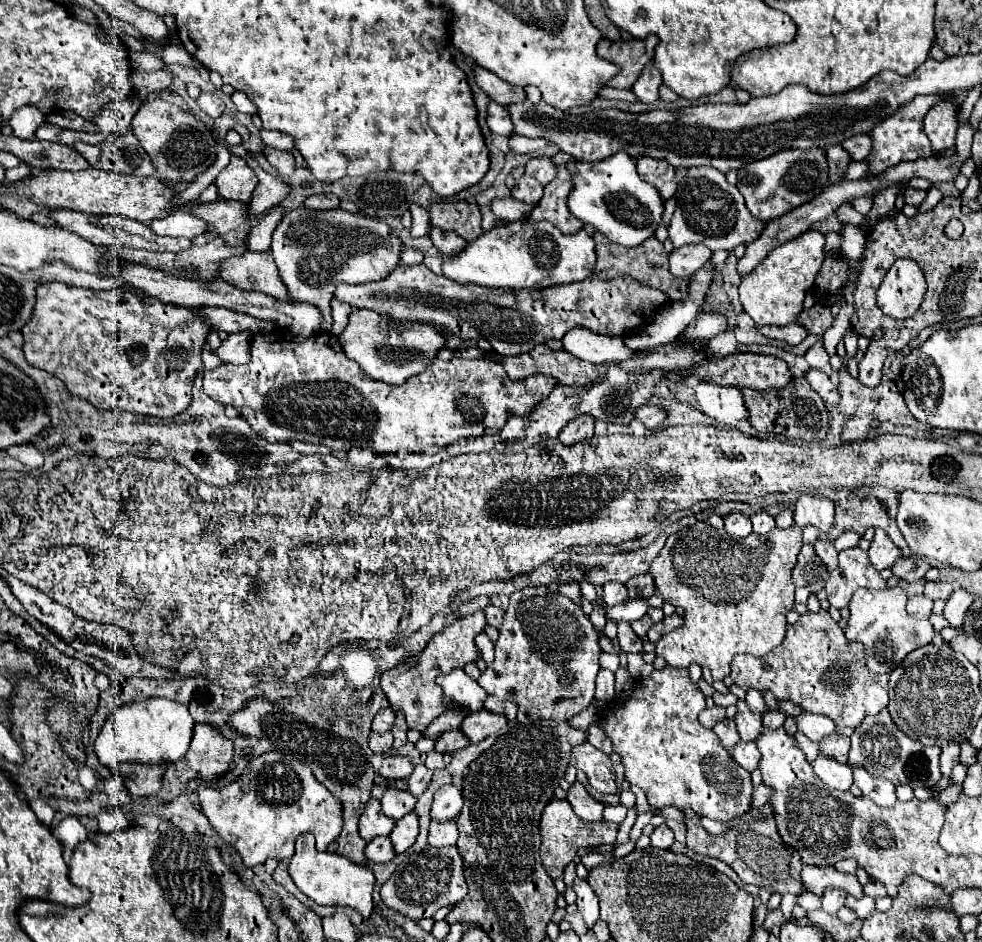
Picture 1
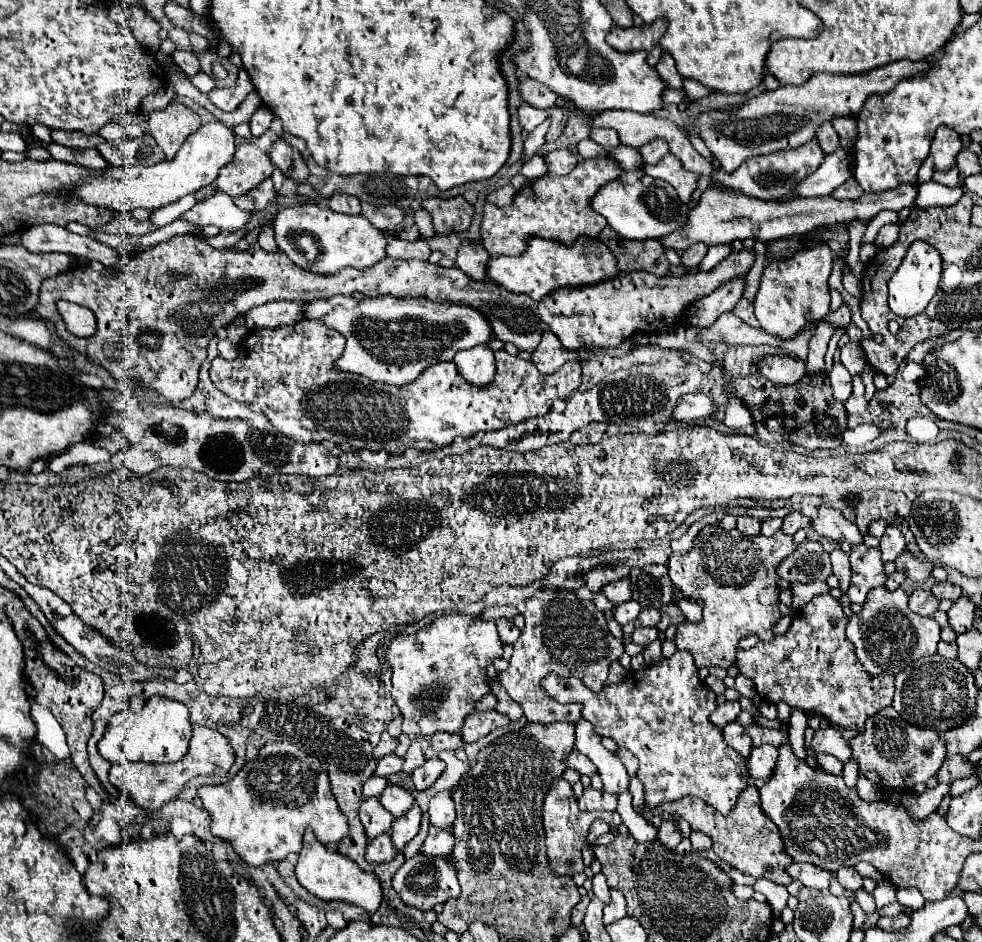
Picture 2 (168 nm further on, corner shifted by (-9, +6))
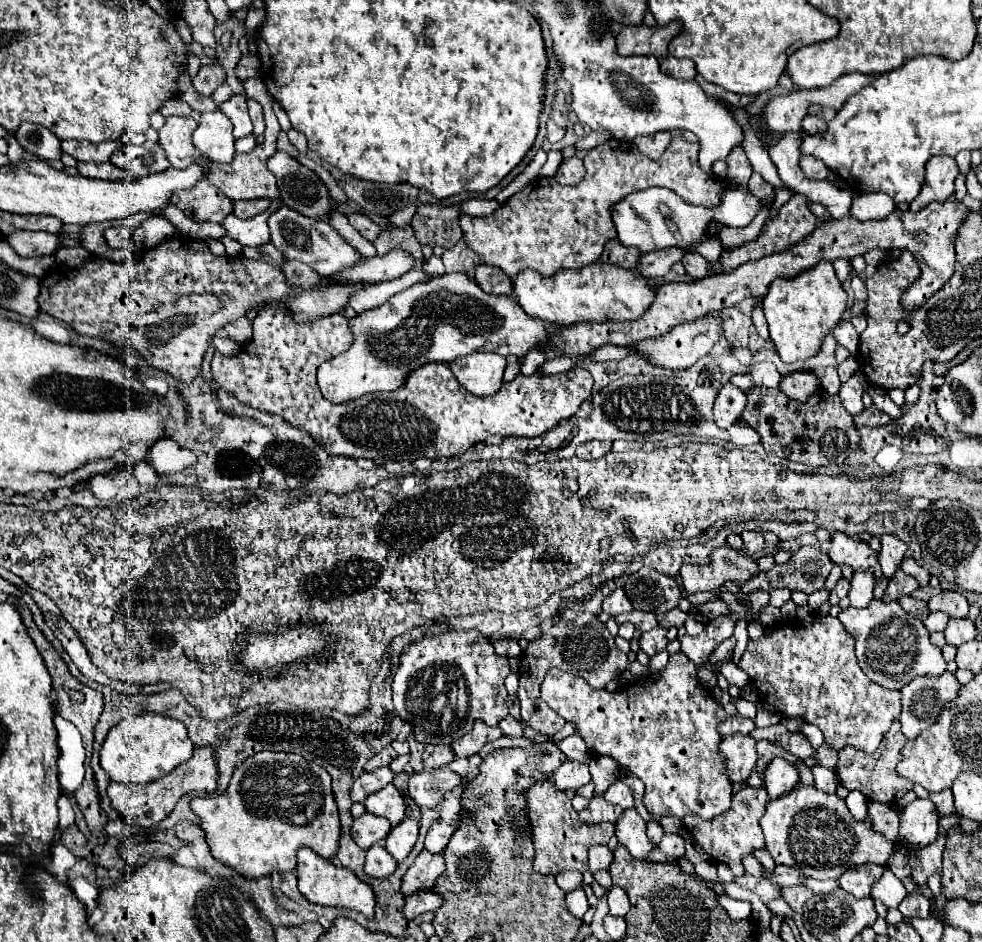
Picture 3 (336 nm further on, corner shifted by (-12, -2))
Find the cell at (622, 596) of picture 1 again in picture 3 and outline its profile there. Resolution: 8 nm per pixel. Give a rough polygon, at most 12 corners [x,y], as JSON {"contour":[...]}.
{"contour":[[624,588],[604,598],[602,610],[616,616],[632,610]]}

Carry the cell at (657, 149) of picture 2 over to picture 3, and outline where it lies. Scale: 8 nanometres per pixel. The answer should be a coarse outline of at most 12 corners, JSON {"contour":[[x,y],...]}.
{"contour":[[670,132],[636,136],[634,144],[652,160],[662,156],[672,140]]}

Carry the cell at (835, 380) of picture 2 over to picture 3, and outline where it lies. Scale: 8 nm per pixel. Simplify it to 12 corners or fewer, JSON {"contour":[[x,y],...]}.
{"contour":[[862,372],[840,386],[840,400],[850,414],[864,410]]}

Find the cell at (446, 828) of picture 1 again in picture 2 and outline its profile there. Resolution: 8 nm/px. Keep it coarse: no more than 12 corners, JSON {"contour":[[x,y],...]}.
{"contour":[[429,828],[421,846],[427,858],[451,852],[451,832]]}

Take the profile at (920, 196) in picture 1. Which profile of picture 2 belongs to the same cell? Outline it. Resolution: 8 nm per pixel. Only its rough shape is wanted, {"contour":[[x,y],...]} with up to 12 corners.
{"contour":[[911,184],[857,200],[749,198],[709,186],[681,234],[683,252],[751,236],[761,242],[825,224],[871,222],[913,206]]}

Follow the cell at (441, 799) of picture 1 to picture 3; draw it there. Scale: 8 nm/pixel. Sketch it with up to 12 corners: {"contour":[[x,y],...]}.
{"contour":[[436,820],[426,834],[426,850],[442,852],[456,828]]}

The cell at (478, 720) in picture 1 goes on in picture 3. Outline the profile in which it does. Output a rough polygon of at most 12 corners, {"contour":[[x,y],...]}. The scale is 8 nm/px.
{"contour":[[478,720],[466,736],[454,740],[458,758],[476,754],[486,742],[502,736]]}

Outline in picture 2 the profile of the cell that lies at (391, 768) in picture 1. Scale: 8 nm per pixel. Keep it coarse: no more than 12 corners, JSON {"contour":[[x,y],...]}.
{"contour":[[389,754],[377,762],[375,776],[399,772],[403,758]]}

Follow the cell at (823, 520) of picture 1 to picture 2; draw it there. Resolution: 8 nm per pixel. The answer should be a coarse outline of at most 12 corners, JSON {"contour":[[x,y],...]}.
{"contour":[[819,508],[811,526],[819,536],[851,546],[857,526],[833,508]]}

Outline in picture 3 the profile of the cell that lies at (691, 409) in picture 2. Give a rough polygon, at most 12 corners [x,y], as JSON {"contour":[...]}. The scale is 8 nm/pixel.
{"contour":[[732,384],[714,402],[714,422],[728,428],[740,418],[746,396]]}

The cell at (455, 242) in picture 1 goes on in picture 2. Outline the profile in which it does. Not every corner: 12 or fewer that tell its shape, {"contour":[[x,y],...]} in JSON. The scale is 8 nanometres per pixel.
{"contour":[[465,242],[457,266],[473,280],[487,280],[489,254]]}

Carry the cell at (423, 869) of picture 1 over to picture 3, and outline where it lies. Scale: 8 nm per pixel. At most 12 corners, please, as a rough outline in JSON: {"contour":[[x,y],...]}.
{"contour":[[432,888],[404,896],[406,918],[434,912],[442,906],[442,896]]}

